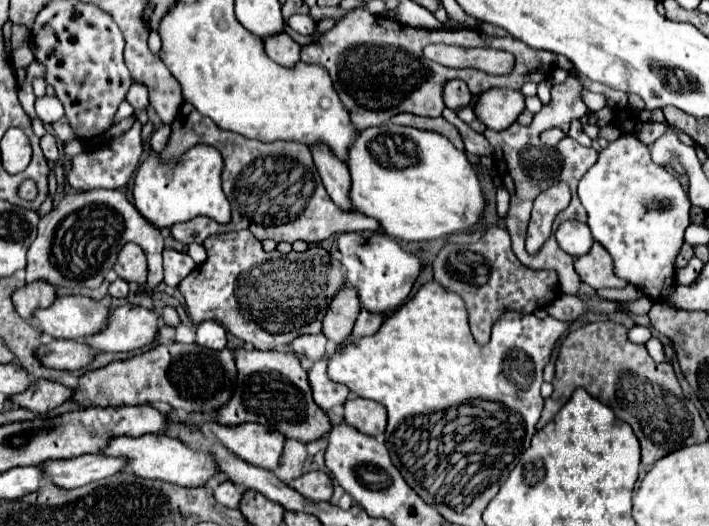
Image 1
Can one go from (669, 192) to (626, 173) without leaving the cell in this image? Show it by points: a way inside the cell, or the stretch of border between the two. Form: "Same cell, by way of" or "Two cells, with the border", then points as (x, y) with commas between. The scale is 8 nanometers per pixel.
Same cell, by way of (652, 182)

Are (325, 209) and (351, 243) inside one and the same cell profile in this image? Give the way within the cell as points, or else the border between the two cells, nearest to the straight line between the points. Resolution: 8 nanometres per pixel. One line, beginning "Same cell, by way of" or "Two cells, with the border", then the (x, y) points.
Two cells, with the border (335, 237), (338, 234), (343, 233), (366, 234)

